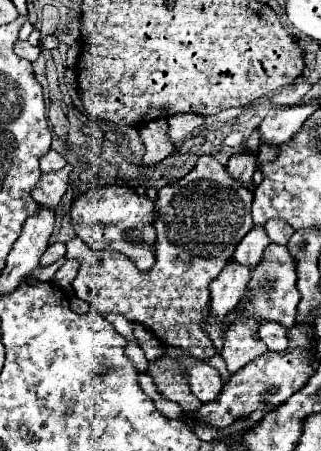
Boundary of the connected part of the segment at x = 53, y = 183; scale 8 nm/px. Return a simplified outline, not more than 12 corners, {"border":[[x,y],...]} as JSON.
{"border":[[74,166],[42,174],[34,200],[56,210],[68,190]]}

